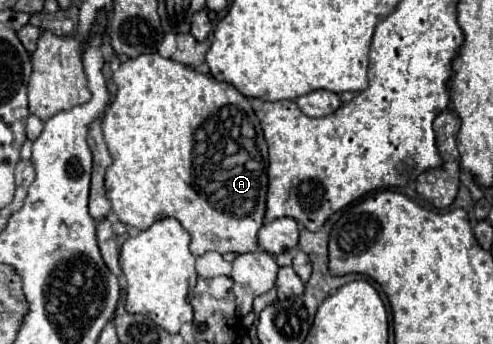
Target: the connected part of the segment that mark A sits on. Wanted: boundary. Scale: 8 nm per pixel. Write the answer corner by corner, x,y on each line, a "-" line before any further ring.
158,53
122,61
112,81
118,91
102,121
104,141
112,155
112,165
104,173
104,189
118,219
136,229
148,229
158,219
174,217
190,233
190,249
196,257
208,251
256,251
256,233
266,211
268,147
250,101
234,85
214,81

